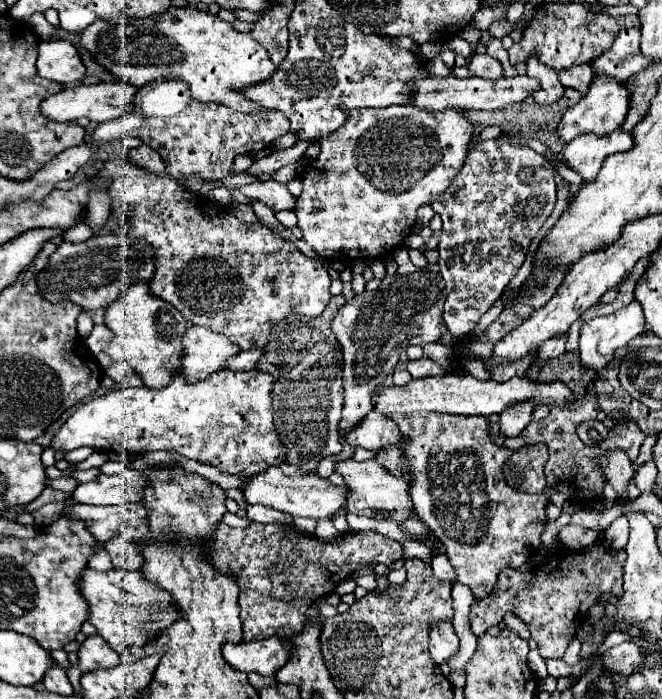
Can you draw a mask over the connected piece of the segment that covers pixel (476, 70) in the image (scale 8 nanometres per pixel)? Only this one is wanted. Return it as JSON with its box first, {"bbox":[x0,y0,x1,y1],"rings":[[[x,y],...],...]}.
{"bbox":[468,53,502,77],"rings":[[[474,53],[468,59],[468,67],[478,77],[502,77],[502,65],[494,57],[490,57],[490,55]]]}

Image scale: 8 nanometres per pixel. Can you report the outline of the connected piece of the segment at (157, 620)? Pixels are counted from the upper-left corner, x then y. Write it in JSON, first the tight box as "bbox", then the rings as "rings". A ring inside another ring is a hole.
{"bbox":[80,569,182,659],"rings":[[[86,569],[80,585],[84,599],[90,605],[90,623],[98,629],[98,633],[116,653],[130,653],[136,659],[142,659],[144,645],[154,641],[164,627],[170,627],[178,617],[182,617],[170,593],[146,581],[140,571],[112,569],[104,573]]]}

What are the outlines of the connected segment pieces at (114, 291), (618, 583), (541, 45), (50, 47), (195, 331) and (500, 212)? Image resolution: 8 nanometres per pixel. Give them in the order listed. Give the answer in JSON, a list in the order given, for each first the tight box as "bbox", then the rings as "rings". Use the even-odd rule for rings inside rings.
[{"bbox":[38,235,154,309],"rings":[[[100,235],[82,243],[62,243],[50,263],[38,275],[40,293],[50,303],[70,299],[72,303],[88,309],[108,307],[132,283],[150,281],[154,275],[154,247],[126,235]]]},{"bbox":[470,545,627,659],"rings":[[[596,545],[589,551],[591,552],[559,551],[552,554],[561,557],[557,563],[554,563],[554,557],[550,557],[548,565],[542,565],[542,562],[534,567],[532,573],[530,571],[521,573],[513,568],[504,569],[498,577],[492,595],[472,605],[470,611],[472,633],[480,637],[492,625],[498,625],[506,613],[512,613],[526,623],[544,659],[562,659],[568,643],[574,639],[578,627],[584,623],[586,611],[596,603],[598,597],[606,592],[616,597],[623,595],[623,567],[627,558],[625,550],[612,552],[604,545]],[[556,565],[560,573],[556,570],[550,573],[550,569],[556,569]]]},{"bbox":[508,2,638,69],"rings":[[[574,2],[536,7],[534,19],[524,29],[522,39],[508,49],[510,63],[516,65],[520,61],[528,61],[530,53],[538,53],[538,61],[554,69],[568,69],[572,65],[590,63],[594,61],[594,57],[600,57],[606,49],[610,49],[620,29],[638,27],[638,15],[612,17],[608,13],[592,13],[591,11],[585,13],[585,8],[577,7],[580,5],[574,5]]]},{"bbox":[38,39,84,85],"rings":[[[50,39],[38,45],[38,75],[62,85],[78,83],[84,77],[84,63],[78,49],[66,39]]]},{"bbox":[182,327,240,381],"rings":[[[188,327],[184,335],[182,373],[190,381],[202,381],[222,369],[228,369],[226,361],[240,353],[226,335],[214,333],[204,327]]]},{"bbox":[432,135,556,337],"rings":[[[500,135],[496,139],[476,141],[470,147],[464,167],[458,171],[458,177],[450,183],[450,189],[432,201],[434,213],[442,217],[442,233],[438,243],[438,265],[442,279],[446,283],[446,303],[444,303],[444,323],[448,325],[454,337],[462,337],[472,333],[480,317],[500,299],[506,285],[522,267],[528,245],[550,217],[556,203],[556,183],[554,169],[550,161],[530,147],[510,143],[508,135]]]}]

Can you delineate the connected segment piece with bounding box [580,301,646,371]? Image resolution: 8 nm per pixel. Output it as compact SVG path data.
M632 301L628 307L620 309L618 313L590 319L580 331L580 359L586 365L586 369L594 369L594 371L604 369L608 365L608 361L612 359L614 351L618 347L628 345L636 335L640 335L644 331L644 325L646 325L644 313L642 313L642 305L638 305L638 301Z

